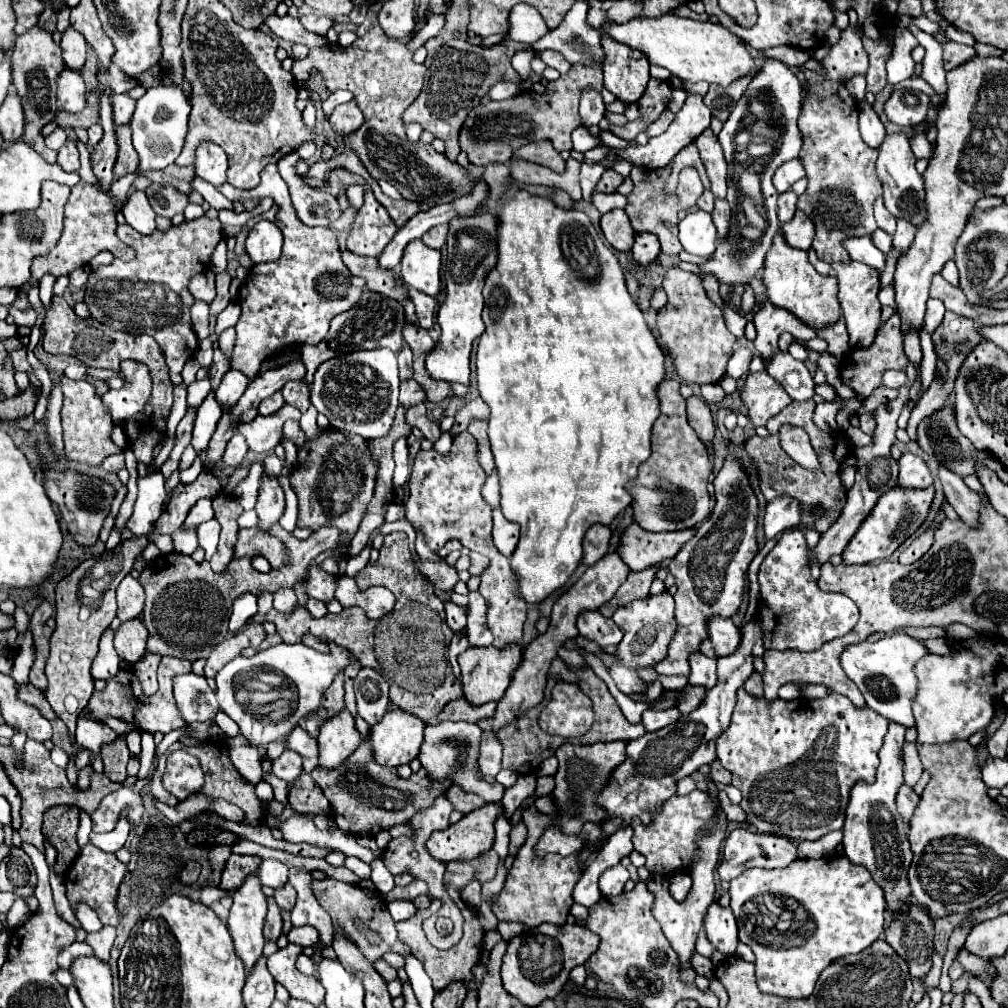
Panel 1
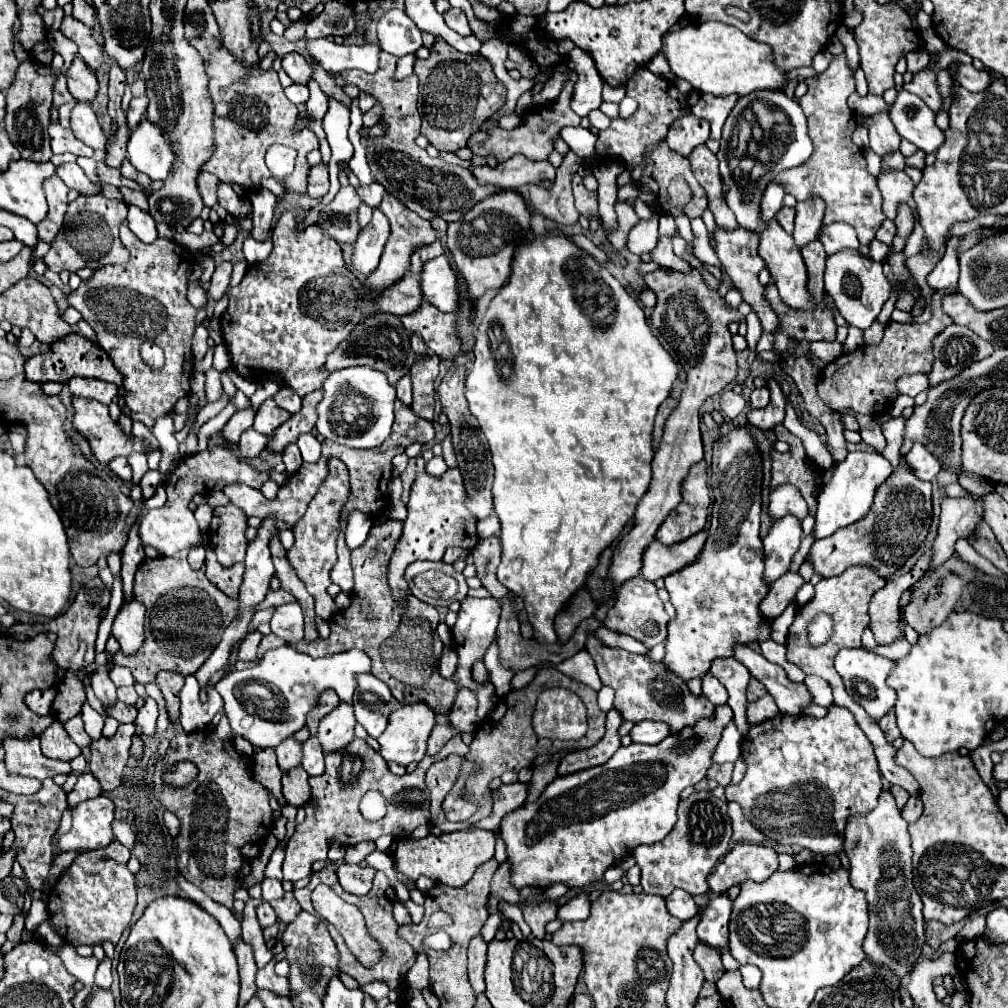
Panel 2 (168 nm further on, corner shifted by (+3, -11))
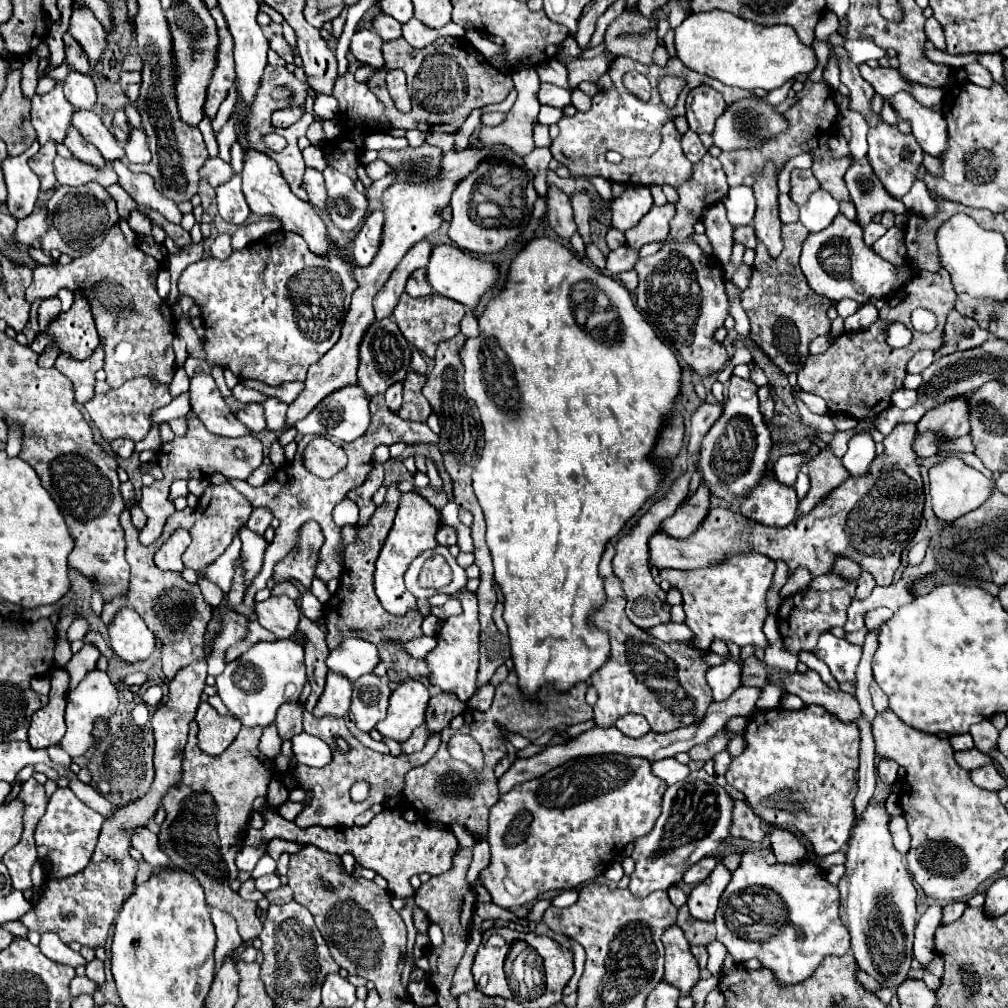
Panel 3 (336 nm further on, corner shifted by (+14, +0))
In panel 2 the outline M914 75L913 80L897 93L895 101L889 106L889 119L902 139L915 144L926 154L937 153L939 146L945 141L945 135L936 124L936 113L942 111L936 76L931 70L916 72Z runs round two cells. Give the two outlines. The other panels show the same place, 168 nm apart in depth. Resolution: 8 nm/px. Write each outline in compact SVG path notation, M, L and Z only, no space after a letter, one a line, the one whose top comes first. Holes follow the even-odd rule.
M925 70L914 75L913 80L905 85L906 92L919 96L933 112L942 111L942 99L938 92L935 74L931 70Z
M906 92L897 93L895 101L889 106L889 119L896 132L926 154L937 153L945 141L944 131L936 124L936 112L933 112L919 96Z

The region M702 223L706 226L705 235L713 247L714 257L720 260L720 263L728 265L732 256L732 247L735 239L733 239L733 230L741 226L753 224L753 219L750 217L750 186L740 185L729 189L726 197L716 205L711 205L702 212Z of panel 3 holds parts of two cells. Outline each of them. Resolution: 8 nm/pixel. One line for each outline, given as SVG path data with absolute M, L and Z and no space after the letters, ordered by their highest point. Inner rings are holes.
M742 184L732 187L721 202L727 212L728 222L734 229L753 224L750 217L750 186Z
M722 202L707 207L702 212L701 220L706 226L705 235L712 244L714 257L717 257L723 266L728 265L732 256L732 244L735 241L734 228L728 222L727 212Z

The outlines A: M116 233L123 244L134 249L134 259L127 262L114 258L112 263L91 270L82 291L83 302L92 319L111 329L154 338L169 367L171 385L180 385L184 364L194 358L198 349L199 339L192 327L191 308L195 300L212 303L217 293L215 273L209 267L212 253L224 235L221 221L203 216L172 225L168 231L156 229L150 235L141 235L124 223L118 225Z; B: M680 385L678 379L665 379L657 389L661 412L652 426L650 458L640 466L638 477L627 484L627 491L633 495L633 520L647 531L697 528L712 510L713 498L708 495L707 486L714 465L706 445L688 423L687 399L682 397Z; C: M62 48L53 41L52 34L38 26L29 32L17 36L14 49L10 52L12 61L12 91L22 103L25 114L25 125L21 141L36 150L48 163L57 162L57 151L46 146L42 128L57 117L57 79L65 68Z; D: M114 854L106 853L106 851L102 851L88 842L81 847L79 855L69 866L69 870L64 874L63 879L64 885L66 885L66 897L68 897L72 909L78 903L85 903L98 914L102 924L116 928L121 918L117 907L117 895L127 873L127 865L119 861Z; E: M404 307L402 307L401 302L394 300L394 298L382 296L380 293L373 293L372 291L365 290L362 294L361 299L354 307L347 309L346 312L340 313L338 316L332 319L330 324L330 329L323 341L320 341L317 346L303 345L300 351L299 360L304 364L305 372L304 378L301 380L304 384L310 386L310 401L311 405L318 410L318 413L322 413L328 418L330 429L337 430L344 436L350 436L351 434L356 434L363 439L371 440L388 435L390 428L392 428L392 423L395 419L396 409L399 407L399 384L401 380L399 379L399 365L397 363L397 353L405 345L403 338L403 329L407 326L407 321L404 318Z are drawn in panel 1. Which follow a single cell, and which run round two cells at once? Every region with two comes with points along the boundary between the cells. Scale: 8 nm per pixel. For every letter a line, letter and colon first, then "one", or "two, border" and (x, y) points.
A: two, border (208, 268), (198, 272), (187, 285), (194, 300)
B: one
C: one
D: one
E: two, border (396, 353), (389, 348), (380, 347), (341, 354), (325, 360), (314, 371), (310, 384)

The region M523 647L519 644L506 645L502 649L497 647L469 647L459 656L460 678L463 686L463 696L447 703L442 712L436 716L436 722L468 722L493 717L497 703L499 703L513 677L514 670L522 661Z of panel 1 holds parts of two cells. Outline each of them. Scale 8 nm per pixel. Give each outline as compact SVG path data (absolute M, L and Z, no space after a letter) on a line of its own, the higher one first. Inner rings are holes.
M519 644L506 645L502 649L497 647L469 647L459 656L460 678L463 686L464 699L474 706L484 705L484 703L499 703L513 677L514 670L522 661L523 647Z
M464 696L454 699L447 703L442 712L436 716L436 722L468 722L477 723L477 721L493 717L497 709L496 702L484 703L484 705L474 706L464 699Z

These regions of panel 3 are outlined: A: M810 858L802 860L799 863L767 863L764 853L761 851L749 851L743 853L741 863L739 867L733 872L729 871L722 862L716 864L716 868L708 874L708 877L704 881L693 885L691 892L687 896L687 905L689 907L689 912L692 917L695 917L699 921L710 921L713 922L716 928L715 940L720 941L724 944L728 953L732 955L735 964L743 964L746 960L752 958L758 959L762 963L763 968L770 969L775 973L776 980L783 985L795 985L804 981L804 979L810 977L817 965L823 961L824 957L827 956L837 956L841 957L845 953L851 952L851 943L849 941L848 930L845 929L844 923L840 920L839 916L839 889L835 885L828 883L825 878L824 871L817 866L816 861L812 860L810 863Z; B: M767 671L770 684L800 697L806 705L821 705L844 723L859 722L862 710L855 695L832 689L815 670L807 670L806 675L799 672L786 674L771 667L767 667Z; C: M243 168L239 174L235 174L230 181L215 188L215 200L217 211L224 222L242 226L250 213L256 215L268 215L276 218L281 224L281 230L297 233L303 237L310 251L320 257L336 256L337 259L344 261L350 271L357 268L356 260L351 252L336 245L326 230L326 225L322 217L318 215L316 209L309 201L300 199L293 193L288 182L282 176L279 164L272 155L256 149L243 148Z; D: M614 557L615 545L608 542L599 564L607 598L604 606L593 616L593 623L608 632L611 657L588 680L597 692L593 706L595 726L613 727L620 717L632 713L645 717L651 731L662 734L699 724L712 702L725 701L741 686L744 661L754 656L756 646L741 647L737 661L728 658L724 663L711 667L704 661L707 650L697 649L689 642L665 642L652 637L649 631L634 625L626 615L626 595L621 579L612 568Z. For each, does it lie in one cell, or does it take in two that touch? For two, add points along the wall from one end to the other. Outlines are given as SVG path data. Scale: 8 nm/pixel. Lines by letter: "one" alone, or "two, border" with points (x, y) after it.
A: two, border (732, 872), (731, 878), (720, 895), (713, 921)
B: one
C: two, border (239, 174), (241, 190), (251, 212)
D: two, border (710, 666), (705, 672), (705, 677), (712, 691), (713, 701)

